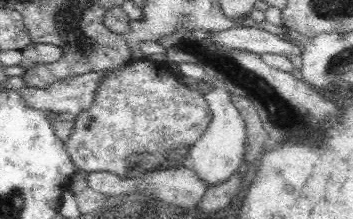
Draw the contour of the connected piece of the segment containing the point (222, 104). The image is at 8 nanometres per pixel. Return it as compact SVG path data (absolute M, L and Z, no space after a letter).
M181 63L179 71L183 76L211 84L207 89L206 101L210 105L212 118L205 133L190 147L187 157L188 165L195 170L199 180L203 180L209 186L215 186L229 180L231 175L238 172L245 151L245 120L233 104L230 91L225 89L221 82L207 76L206 68L199 68L197 64L193 63Z

